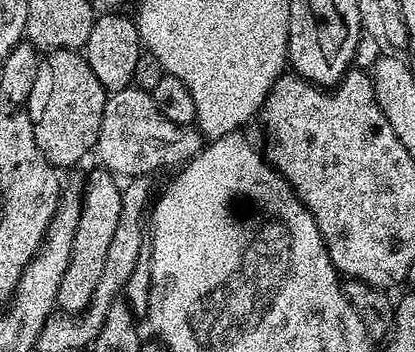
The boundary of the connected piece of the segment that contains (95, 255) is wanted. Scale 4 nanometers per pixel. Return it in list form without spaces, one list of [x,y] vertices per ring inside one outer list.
[[[95,166],[82,189],[83,205],[81,219],[73,234],[73,254],[69,258],[69,266],[65,266],[65,278],[61,278],[61,286],[57,286],[55,299],[58,311],[72,314],[84,312],[91,305],[93,290],[97,290],[97,282],[101,282],[101,273],[105,270],[105,253],[109,250],[109,241],[113,239],[117,222],[121,219],[123,190],[120,181],[106,168]]]

